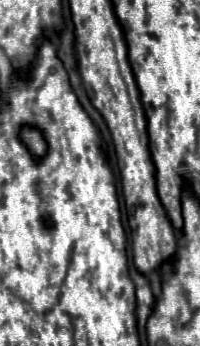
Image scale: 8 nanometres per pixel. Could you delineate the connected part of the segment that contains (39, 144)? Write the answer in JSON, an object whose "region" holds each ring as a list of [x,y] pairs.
{"region":[[[24,127],[22,129],[22,139],[24,143],[28,145],[28,149],[36,155],[36,157],[42,157],[46,153],[46,141],[42,137],[42,133],[38,129],[32,129],[32,127]]]}

